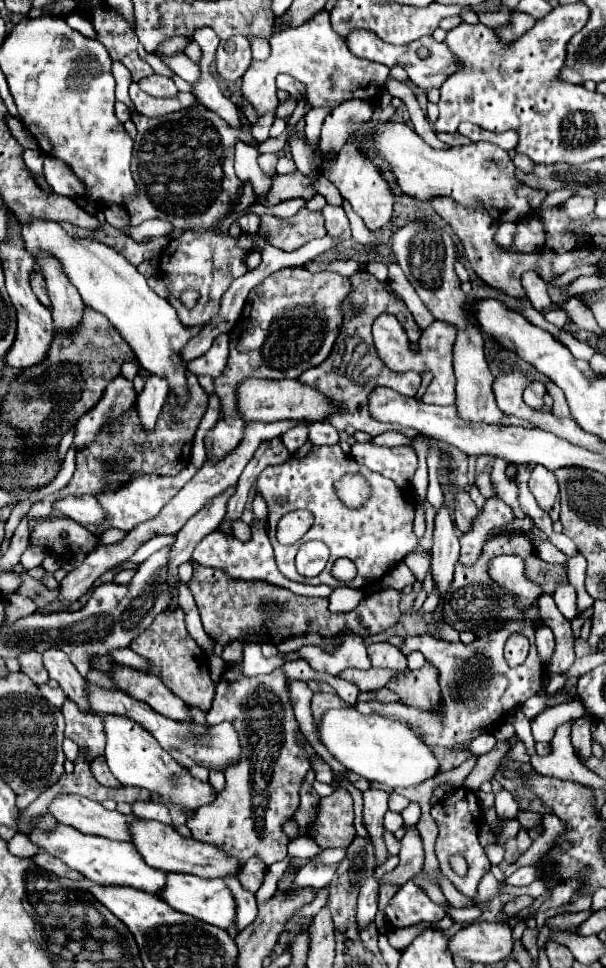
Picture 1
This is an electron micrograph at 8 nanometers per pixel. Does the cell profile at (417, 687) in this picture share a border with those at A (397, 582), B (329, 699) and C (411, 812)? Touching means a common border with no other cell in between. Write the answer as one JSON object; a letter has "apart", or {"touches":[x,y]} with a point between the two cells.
{"A":"apart","B":"apart","C":"apart"}

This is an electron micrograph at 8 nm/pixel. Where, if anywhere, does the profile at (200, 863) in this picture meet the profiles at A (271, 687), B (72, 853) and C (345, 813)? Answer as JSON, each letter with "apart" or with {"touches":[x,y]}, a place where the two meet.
{"A":{"touches":[219,849]},"B":{"touches":[144,859]},"C":"apart"}

